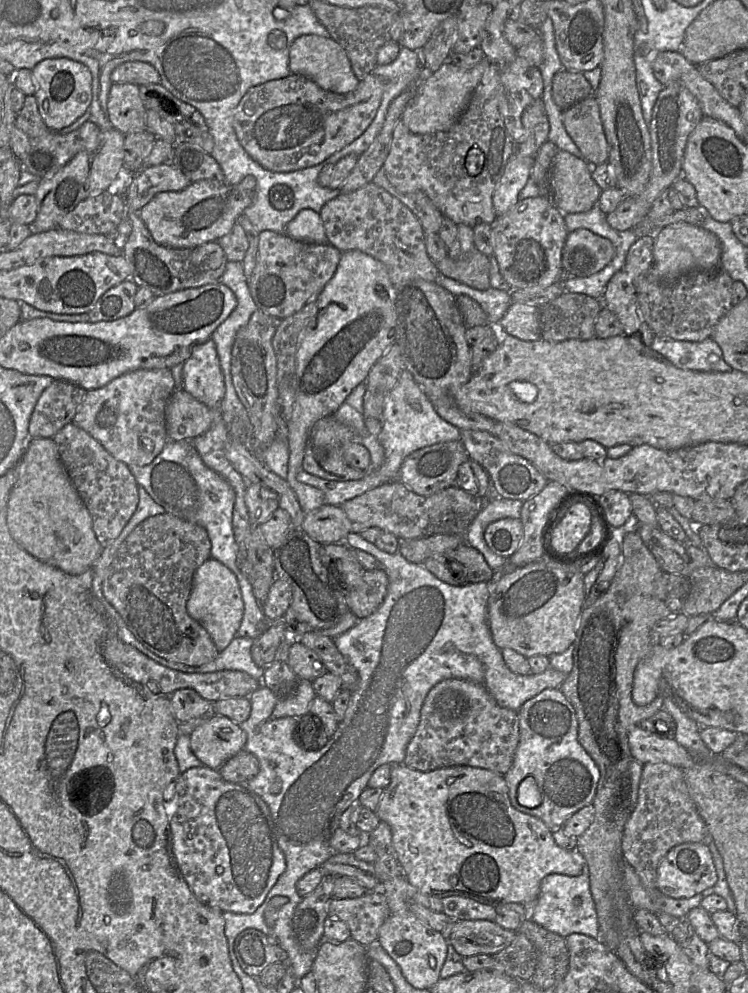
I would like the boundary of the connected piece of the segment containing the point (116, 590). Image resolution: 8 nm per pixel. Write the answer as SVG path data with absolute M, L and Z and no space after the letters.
M167 512L141 522L112 554L103 580L105 598L119 612L134 635L156 655L188 666L202 666L220 653L207 630L187 612L195 571L211 557L205 528Z

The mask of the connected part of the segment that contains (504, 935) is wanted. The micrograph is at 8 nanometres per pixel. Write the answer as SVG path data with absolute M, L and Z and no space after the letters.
M488 920L455 921L447 925L440 933L447 944L451 944L462 957L496 954L508 947L516 936L516 931L504 929L495 921Z

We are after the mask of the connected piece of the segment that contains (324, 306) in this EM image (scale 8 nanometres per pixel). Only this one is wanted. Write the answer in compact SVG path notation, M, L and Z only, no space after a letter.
M350 250L342 253L340 262L334 276L324 286L323 290L317 297L317 312L304 330L296 353L297 393L292 416L291 419L287 422L286 427L286 441L289 446L288 475L286 480L290 487L294 490L300 503L301 509L304 513L310 512L314 509L321 507L322 505L325 505L324 493L320 489L305 483L301 483L295 478L297 473L300 470L303 470L302 463L305 455L305 446L308 434L316 421L323 417L334 415L334 413L339 409L339 407L346 401L347 397L354 390L354 388L356 388L357 385L359 385L360 383L364 383L366 381L366 378L372 367L384 355L384 353L389 349L389 347L396 342L397 314L395 309L395 299L396 288L390 281L386 266L372 256L359 250Z

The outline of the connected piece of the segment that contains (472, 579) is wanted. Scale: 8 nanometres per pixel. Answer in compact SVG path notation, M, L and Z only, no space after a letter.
M467 543L448 551L445 555L456 560L466 568L468 583L492 583L496 578L496 573L488 565L484 556Z

